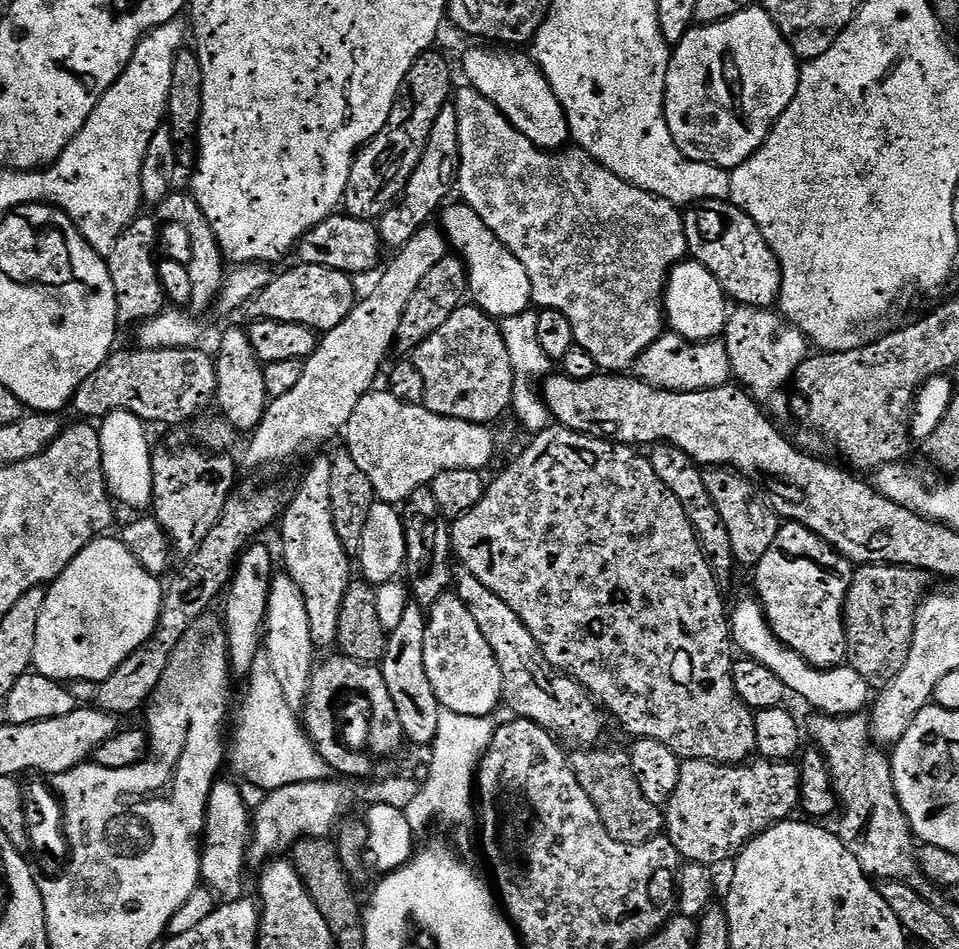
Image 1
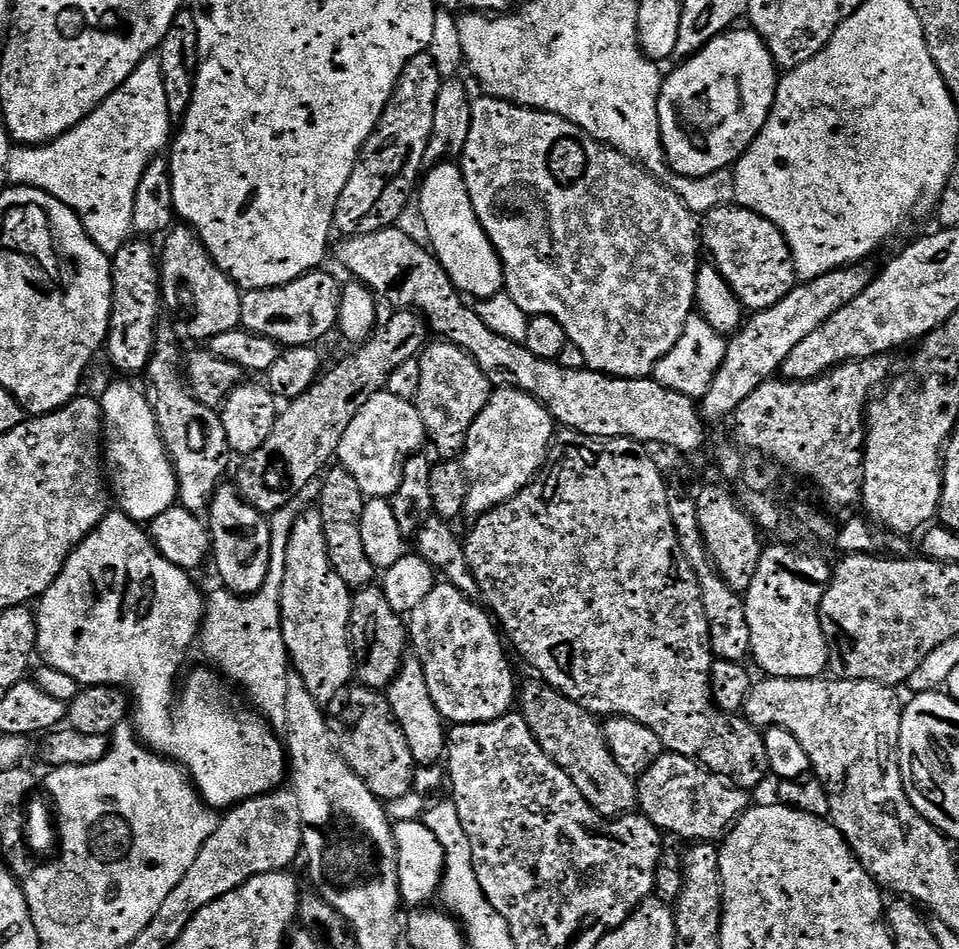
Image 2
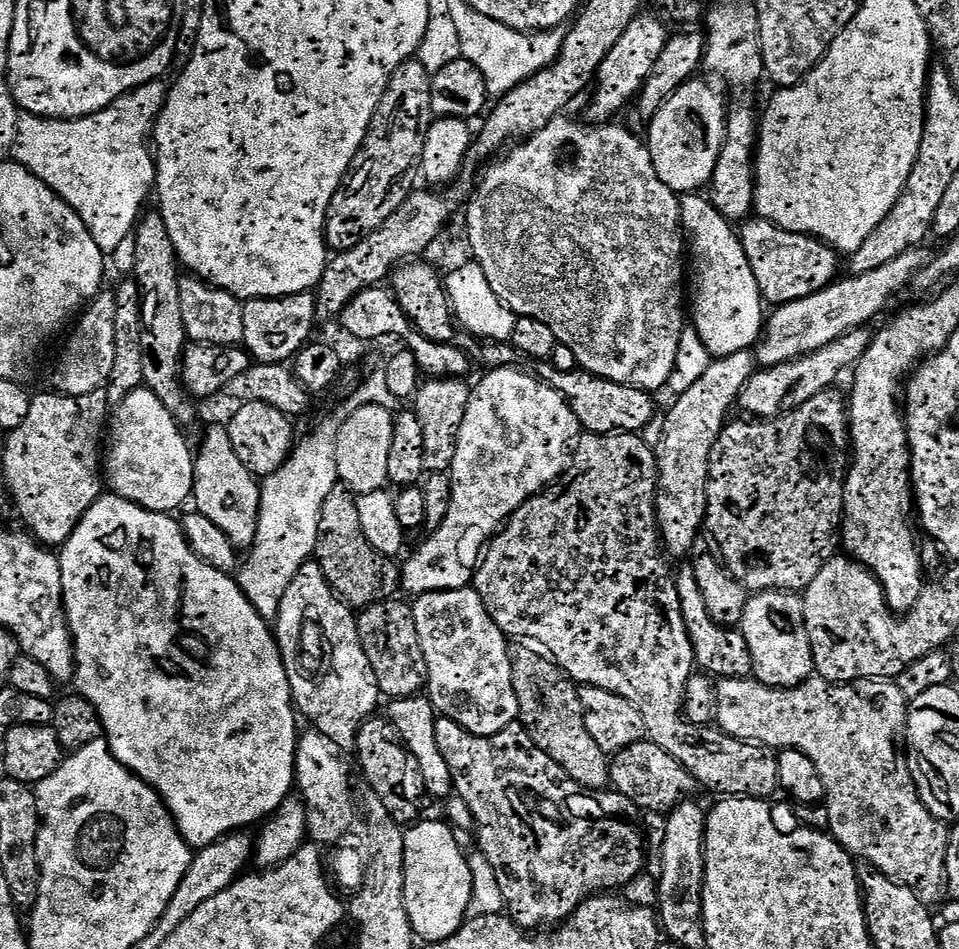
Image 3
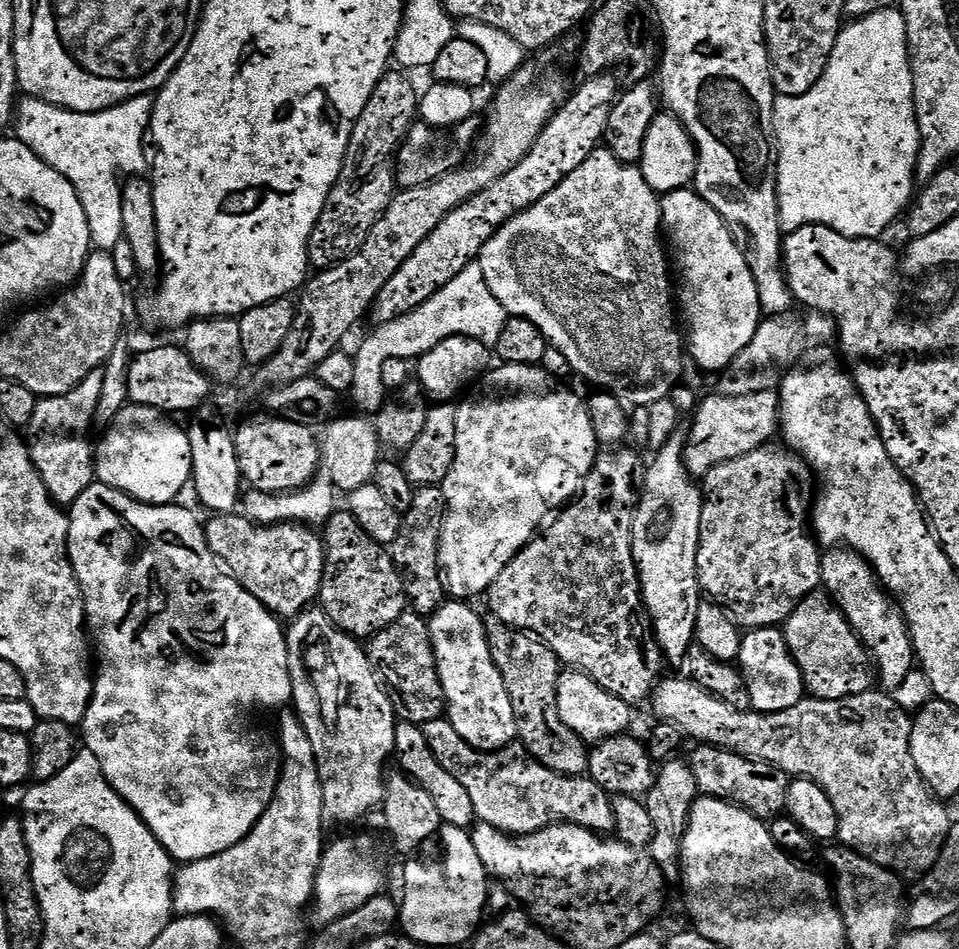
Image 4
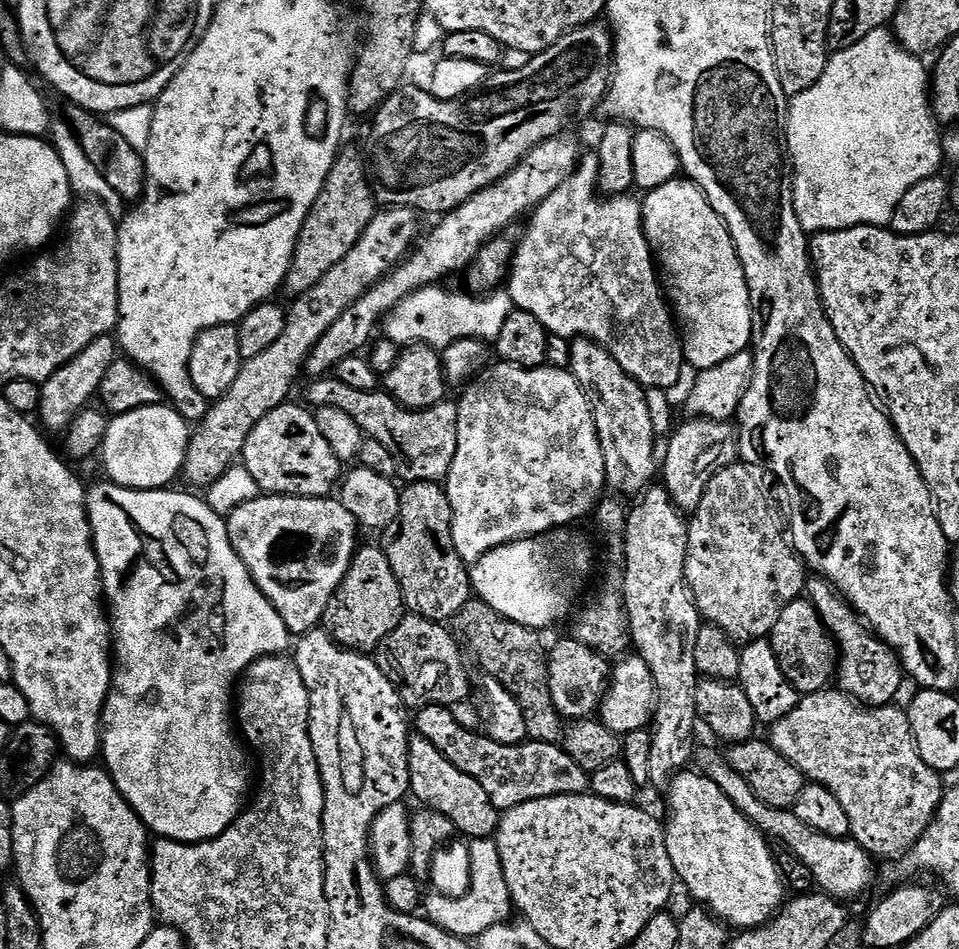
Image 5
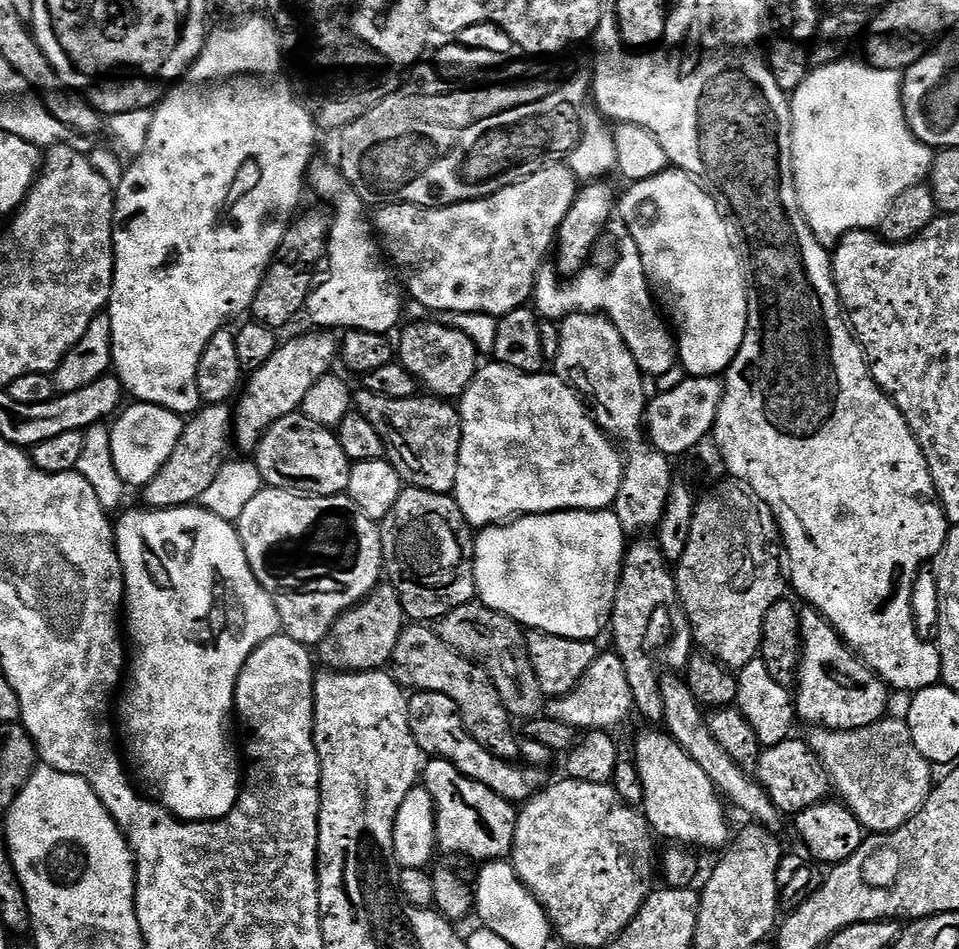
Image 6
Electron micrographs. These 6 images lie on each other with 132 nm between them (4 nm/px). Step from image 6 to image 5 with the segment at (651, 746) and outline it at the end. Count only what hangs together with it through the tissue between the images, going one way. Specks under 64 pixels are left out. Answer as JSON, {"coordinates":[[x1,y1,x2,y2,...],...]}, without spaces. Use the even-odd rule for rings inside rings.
{"coordinates":[[685,770,673,778,666,789,668,795,668,818,666,817,665,840,670,859,674,864,677,881,696,899,697,905,711,912,715,919,736,930,761,928,776,915,785,903,786,880,781,875,777,857,768,847,769,841,764,833,758,831,710,782,708,777,695,771]]}

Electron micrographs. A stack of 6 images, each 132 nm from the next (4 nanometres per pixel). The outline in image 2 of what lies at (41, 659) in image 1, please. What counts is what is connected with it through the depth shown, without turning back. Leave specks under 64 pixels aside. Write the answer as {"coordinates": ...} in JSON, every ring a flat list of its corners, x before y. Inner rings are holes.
{"coordinates":[[112,510,109,511,108,515,105,516,104,520,101,521,99,525,95,528,94,531,84,539,81,544,77,544,75,548,72,549,72,552,68,556,68,560,64,563,64,569,58,574,58,578,54,583,50,585,48,589,44,592,43,596,39,597,38,605,40,604,40,609,37,607,35,609,34,615,36,617,36,647,38,649,39,655,44,655,42,657,43,663,49,664,50,666,54,666,54,670,62,670,62,674,70,674,70,678,74,678,81,684,81,686,91,686,93,684,103,684,105,686,125,686,124,684,132,684,132,692,130,691,130,704,131,707,134,709,134,720,136,716,136,728,134,724,134,732,137,737,147,747,151,748,152,751,160,753,161,756,176,761,177,764,181,765,185,772,188,773,191,781,193,784,196,785,196,791,199,792,201,800,204,801,205,804,208,805,209,808,213,810,227,810,230,808,236,807,237,804,243,802,243,800,253,800,255,796,265,796,268,792,275,792,277,789,281,787,280,784,283,782,285,783,286,780,286,750,285,747,282,745,281,739,280,742,276,738,277,733,274,731,271,723,265,720,263,716,257,714,255,711,247,710,248,712,235,712,234,709,228,705,228,692,226,689,220,685,221,677,217,675,215,671,212,672,196,672,192,676,192,680,188,680,184,684,184,693,180,696,180,701,176,704,176,675,180,672,180,667,184,664,184,655,188,652,188,647,195,645,197,643,199,634,200,634,200,626,204,618,204,609,206,607,206,600,205,597,202,595,200,597,200,592,196,589,196,584,194,581,191,580,189,573,185,571,185,569,179,568,178,566,174,566,174,562,170,562,167,560,160,551,157,550,155,544,152,543,152,537,149,535,147,531,139,523,132,520,131,517,124,514,124,512,120,510]]}

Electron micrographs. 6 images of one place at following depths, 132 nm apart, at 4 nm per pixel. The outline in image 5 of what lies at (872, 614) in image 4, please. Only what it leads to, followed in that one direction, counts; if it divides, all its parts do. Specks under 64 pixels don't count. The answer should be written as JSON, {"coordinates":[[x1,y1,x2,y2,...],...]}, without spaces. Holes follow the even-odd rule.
{"coordinates":[[813,575,804,585,803,595,818,610,818,618,838,645,838,688,845,696,870,708,883,708,893,703,898,686,906,673,900,657,879,636,873,634,852,605,823,576]]}

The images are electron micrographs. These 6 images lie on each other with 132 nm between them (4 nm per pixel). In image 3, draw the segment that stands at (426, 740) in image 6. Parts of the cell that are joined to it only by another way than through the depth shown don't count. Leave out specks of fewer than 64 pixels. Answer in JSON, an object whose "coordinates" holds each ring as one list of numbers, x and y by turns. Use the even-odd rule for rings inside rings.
{"coordinates":[[437,715,434,726,434,738,438,738,438,750,442,750,442,758,446,758,446,766,450,766,455,795,461,796,465,800,470,808,470,813,473,814,475,820,474,836,480,839,480,852,484,855,485,862,492,867,493,874,496,875,500,896,504,899,505,906,508,907,505,908,507,915,511,916,515,924,522,929,540,930,545,926,559,925,568,917,575,916,577,912,581,911,585,900,591,900,597,894,608,894,613,890,620,890,616,888,630,883,645,867,646,840,642,835,642,828,638,820,632,817,634,805,630,798,626,798,622,793,615,790,592,791,582,787,581,784,574,782,566,775,562,766,558,766,558,762,554,762,554,758,546,755,541,748,529,747,527,743,524,743,525,745,516,744,514,733,515,731,509,730,493,736,475,736,472,732,467,732,462,726,458,726,458,722,442,715]]}

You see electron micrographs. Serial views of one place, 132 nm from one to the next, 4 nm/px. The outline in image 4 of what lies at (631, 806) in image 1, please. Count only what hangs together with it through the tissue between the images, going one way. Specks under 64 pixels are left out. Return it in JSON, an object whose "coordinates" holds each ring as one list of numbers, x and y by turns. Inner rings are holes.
{"coordinates":[[489,615,486,620,490,654,506,682,506,690,510,694,510,702,516,715,516,735,519,743,527,748,541,764,562,772,568,776,581,776,588,771,589,745,566,722,562,722,562,714,558,712,558,678,562,671,561,661,556,659,551,647,545,644,539,636,504,624,497,616]]}

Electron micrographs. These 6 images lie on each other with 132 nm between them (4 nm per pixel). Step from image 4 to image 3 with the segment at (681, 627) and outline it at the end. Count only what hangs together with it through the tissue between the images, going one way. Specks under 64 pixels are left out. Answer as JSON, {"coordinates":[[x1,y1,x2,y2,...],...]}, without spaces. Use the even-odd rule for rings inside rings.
{"coordinates":[[751,351,713,359,702,378,672,400,672,409,664,416,660,441,655,441,654,451,658,477,656,527,660,530,662,548,667,555,669,552,672,556,687,557,696,547,696,531,705,527,708,515,710,450,724,425,729,423,728,411,737,407,740,392,757,368]]}

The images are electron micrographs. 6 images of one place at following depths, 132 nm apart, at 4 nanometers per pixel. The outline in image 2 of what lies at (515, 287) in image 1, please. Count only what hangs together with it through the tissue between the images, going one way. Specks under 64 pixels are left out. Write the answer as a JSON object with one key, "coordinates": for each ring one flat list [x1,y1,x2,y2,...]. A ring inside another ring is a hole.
{"coordinates":[[456,162,433,163,419,181,418,200,419,196,420,216,424,219,424,232,429,240,427,243,436,261,452,280,452,285,468,298,501,295,504,271,486,230,482,230,482,222,478,222,478,214,474,214,463,167]]}

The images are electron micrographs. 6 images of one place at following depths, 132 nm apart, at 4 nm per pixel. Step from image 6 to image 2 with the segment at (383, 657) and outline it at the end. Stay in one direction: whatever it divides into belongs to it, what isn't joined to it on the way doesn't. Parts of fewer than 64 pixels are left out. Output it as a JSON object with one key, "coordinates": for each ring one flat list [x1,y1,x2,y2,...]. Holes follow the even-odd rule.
{"coordinates":[[332,466,323,473,322,481,318,488,318,511,322,518,322,530,326,536,328,557,332,569,346,582,349,588,359,590,369,587,372,580,377,579,378,569,366,558,366,550,362,550,362,530,360,529,360,515,364,509,365,496,354,482,354,478,347,470,339,466],[333,467,333,468,332,468],[332,468,332,469,331,469]]}

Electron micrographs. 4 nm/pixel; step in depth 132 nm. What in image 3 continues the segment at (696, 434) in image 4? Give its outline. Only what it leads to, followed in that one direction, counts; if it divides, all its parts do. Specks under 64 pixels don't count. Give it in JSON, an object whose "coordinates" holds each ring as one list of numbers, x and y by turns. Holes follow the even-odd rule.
{"coordinates":[[867,327,853,329,842,334,822,350,814,350,797,360,782,362,782,366,763,368,752,373,748,384,740,392,739,411,757,420,773,420,785,412,793,412,798,406,810,402,814,394,822,394,833,387,832,384,844,371,855,369,856,364,866,354,866,346,872,340,872,332]]}

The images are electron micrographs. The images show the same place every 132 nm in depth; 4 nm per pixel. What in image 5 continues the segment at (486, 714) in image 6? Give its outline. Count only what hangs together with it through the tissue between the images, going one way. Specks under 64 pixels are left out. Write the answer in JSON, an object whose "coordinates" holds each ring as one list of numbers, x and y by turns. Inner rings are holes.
{"coordinates":[[408,614,402,622,398,622,398,630,384,639,379,649,382,667,399,692,405,709,419,710,431,704,452,708,462,703,472,692,468,685,468,668,464,665,465,653,457,637,444,628,447,627,443,623]]}

